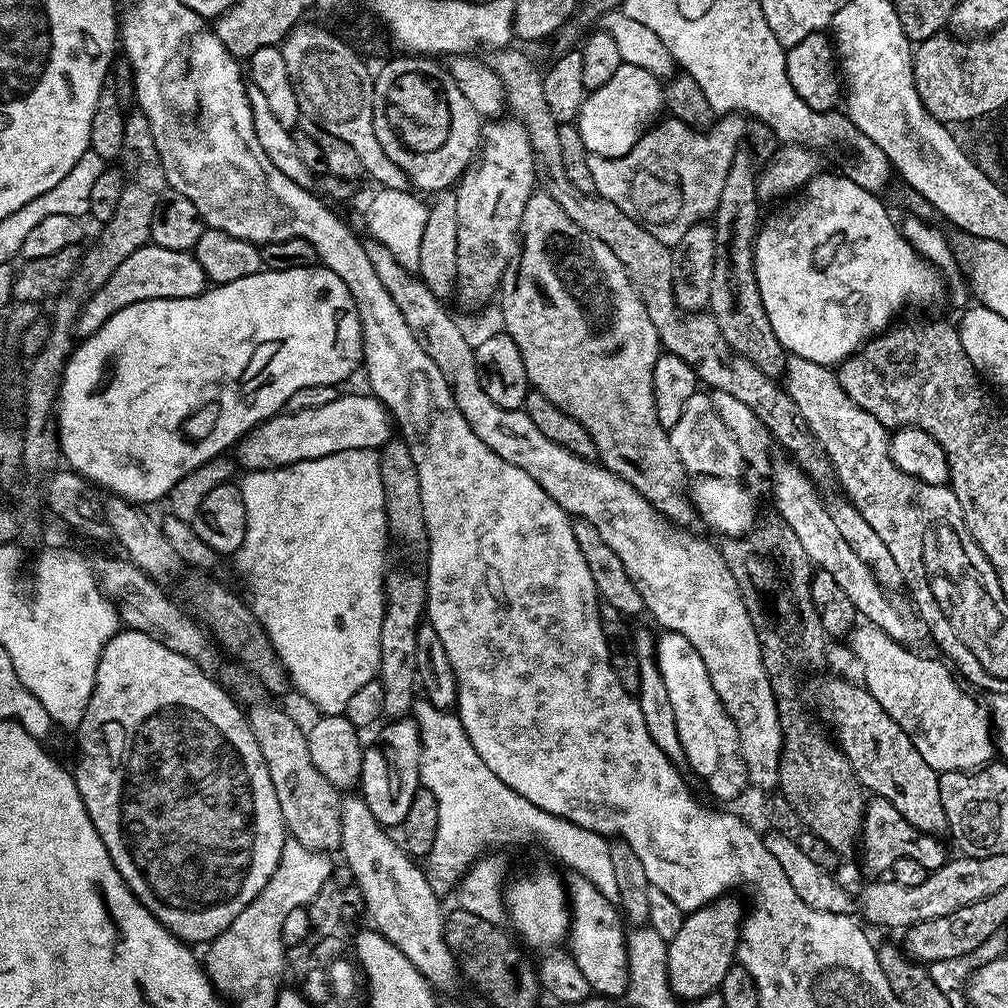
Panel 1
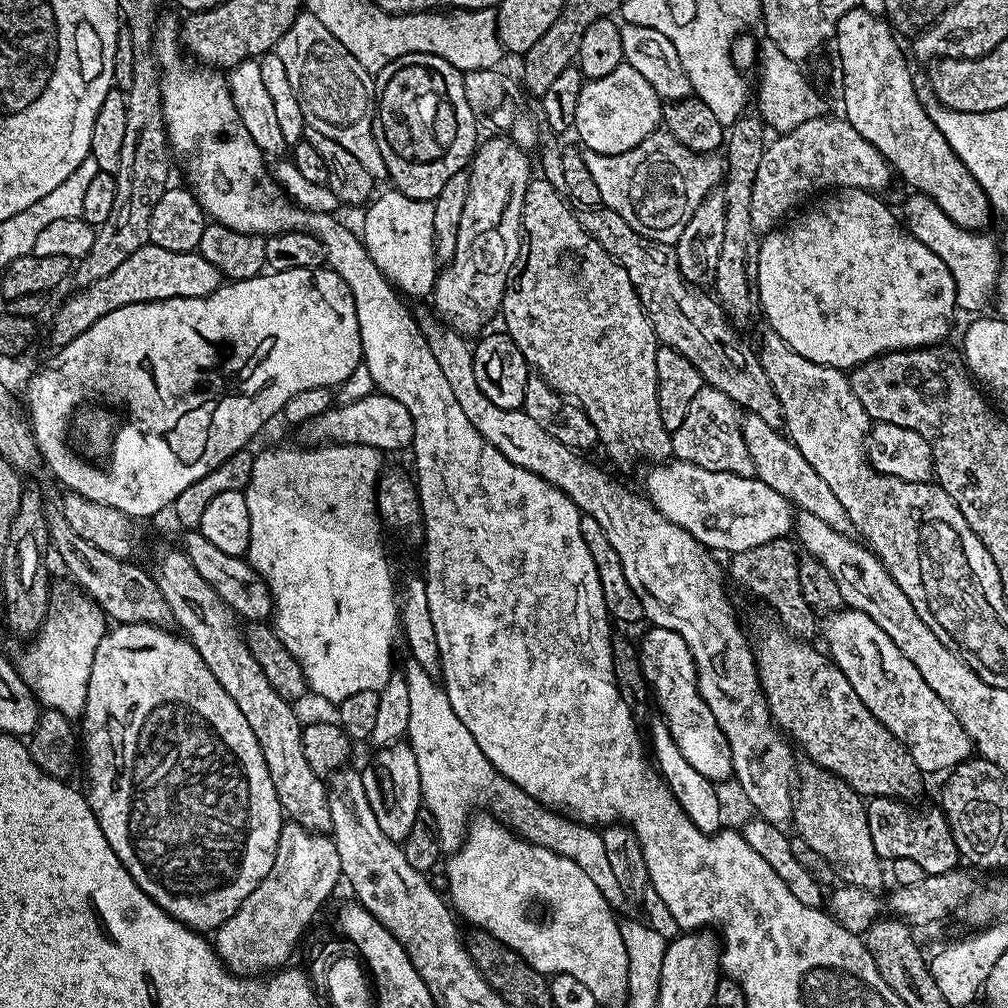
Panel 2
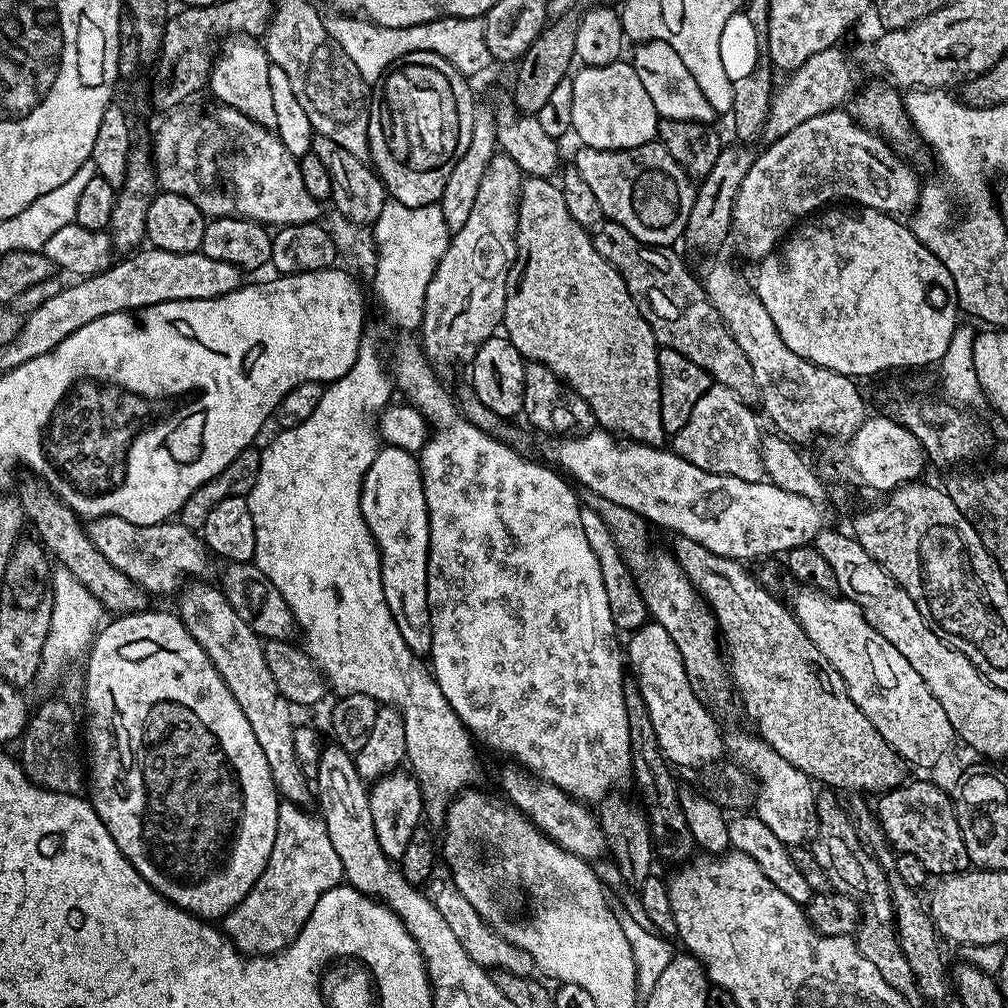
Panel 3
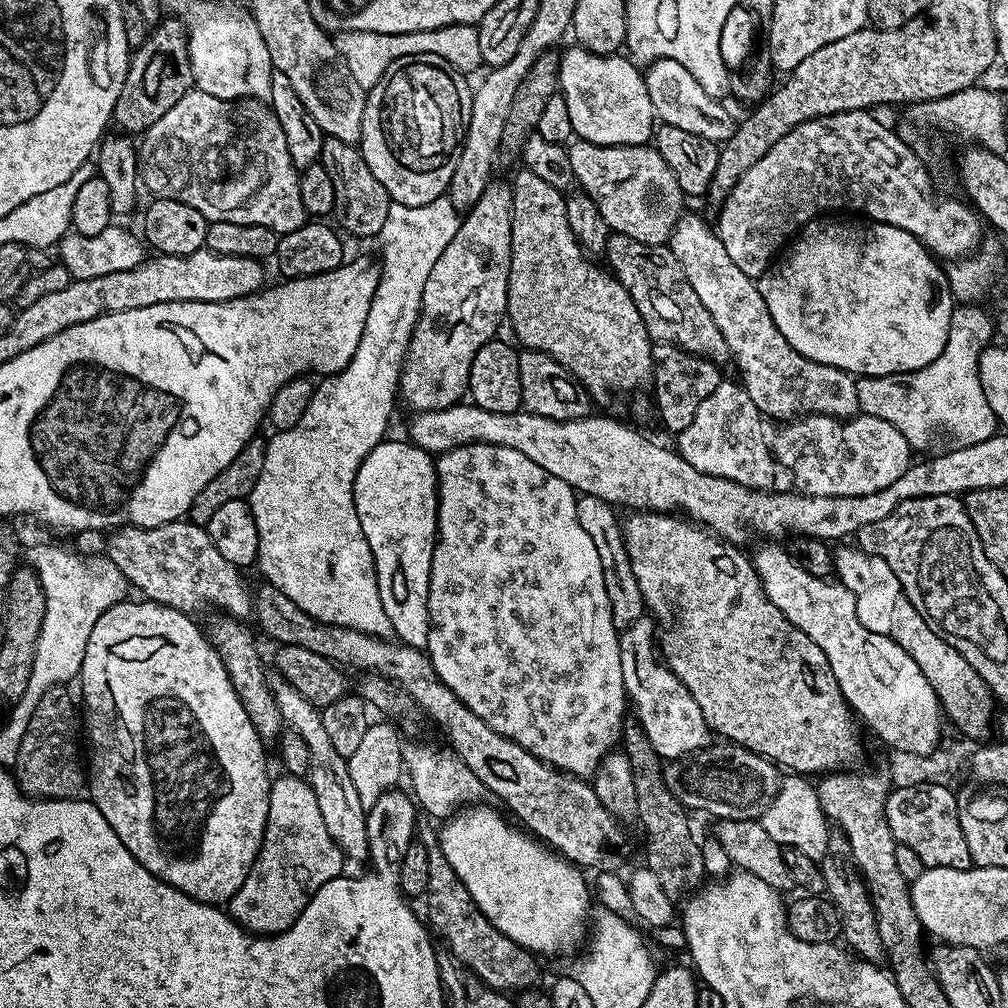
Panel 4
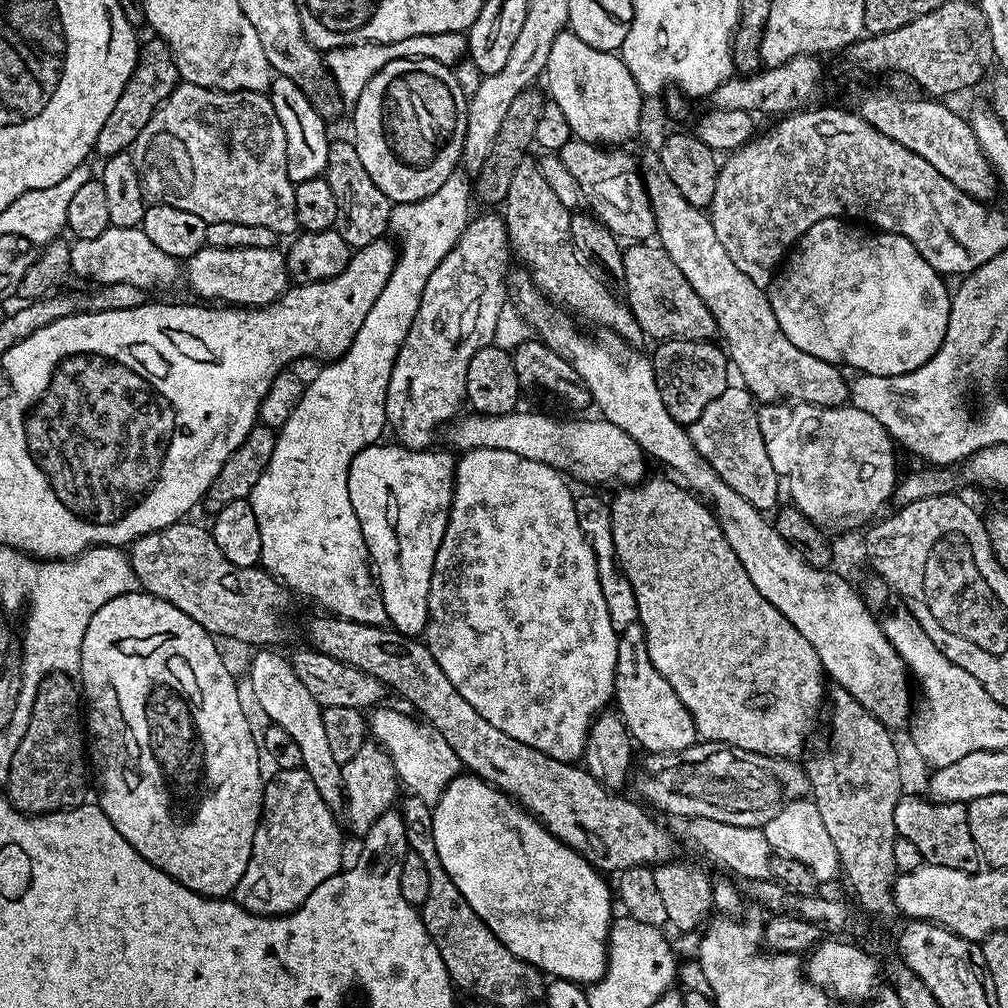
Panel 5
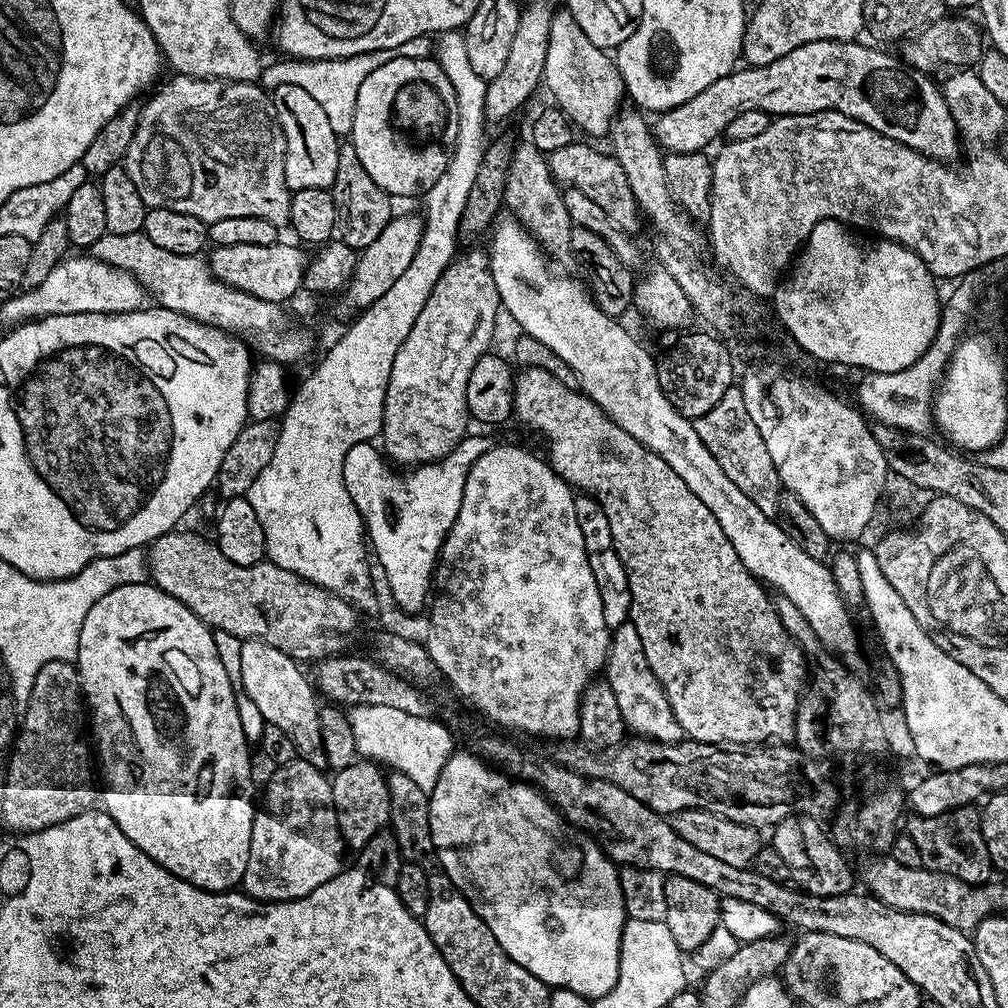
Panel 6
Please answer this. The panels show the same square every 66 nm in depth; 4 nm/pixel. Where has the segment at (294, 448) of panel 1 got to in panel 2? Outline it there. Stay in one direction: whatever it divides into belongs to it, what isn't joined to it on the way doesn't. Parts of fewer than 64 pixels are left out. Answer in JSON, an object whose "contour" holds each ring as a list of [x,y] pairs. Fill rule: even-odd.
{"contour":[[[383,394],[376,396],[360,396],[349,404],[337,403],[327,408],[322,414],[305,423],[302,431],[312,446],[325,444],[361,444],[376,448],[381,454],[400,452],[411,449],[414,426],[410,412],[398,398],[390,398]],[[340,404],[340,405],[339,405]]]}

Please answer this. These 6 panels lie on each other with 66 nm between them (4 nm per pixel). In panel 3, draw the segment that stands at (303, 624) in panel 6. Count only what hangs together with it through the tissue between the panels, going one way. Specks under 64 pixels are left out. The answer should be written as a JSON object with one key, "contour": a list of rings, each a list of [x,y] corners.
{"contour":[[[98,516],[87,521],[86,531],[90,542],[110,565],[117,567],[153,597],[175,593],[189,578],[203,577],[200,575],[207,570],[210,561],[203,539],[179,522],[138,526],[126,518]]]}

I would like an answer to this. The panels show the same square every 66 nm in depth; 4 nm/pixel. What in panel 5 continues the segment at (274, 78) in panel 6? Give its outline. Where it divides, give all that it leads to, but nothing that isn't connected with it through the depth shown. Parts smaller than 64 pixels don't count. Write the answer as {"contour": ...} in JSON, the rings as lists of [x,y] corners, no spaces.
{"contour":[[[443,32],[442,34],[422,34],[414,38],[402,38],[402,42],[389,44],[351,44],[345,48],[334,48],[326,56],[326,72],[332,75],[336,88],[348,106],[355,105],[356,99],[362,94],[366,82],[395,60],[409,58],[430,58],[434,62],[442,62],[455,66],[468,55],[468,37],[462,32]]]}

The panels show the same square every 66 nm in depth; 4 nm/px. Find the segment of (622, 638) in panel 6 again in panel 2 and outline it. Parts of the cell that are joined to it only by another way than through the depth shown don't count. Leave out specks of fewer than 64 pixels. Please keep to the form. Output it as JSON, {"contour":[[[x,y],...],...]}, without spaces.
{"contour":[[[657,628],[647,629],[644,641],[639,641],[638,651],[640,665],[650,685],[651,695],[660,703],[659,715],[668,724],[674,742],[694,770],[713,782],[733,779],[732,755],[726,742],[726,734],[714,722],[714,714],[710,714],[710,706],[702,698],[696,685],[696,667],[692,661],[686,642],[682,642],[682,634],[674,634],[674,630]]]}

